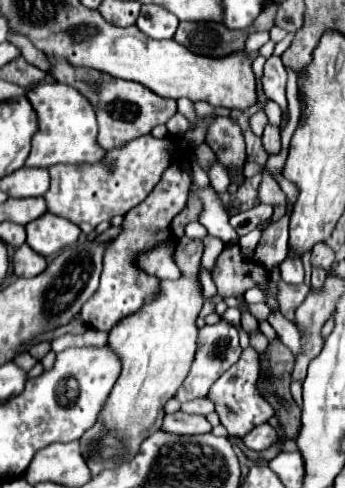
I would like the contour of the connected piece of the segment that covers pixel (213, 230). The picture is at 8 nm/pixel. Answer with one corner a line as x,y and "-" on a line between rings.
191,183
191,193
203,203
203,209
199,213
199,223
209,231
209,235
219,237
223,243
237,239
237,233
229,225
229,211
223,205
221,197
215,193
215,189
209,187
199,187

